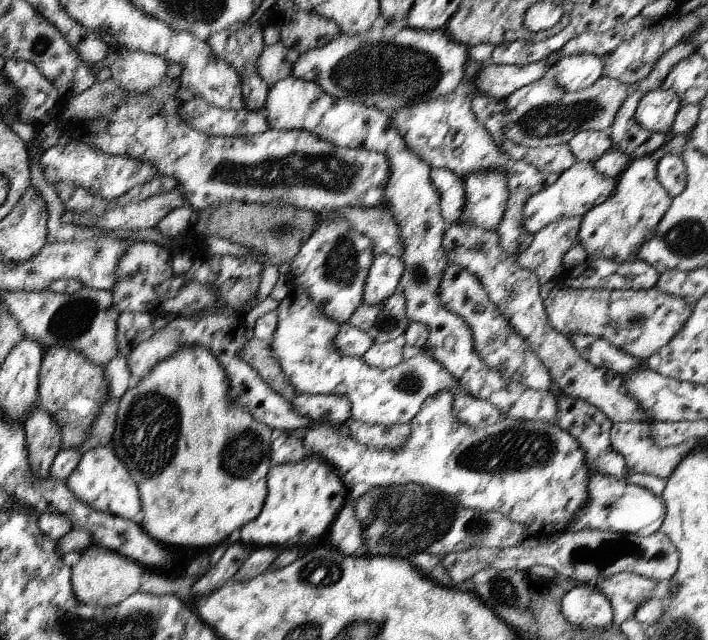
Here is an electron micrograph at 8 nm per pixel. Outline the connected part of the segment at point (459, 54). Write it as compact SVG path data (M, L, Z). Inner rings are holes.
M379 16L373 24L373 27L365 33L359 35L353 35L341 33L335 39L332 39L328 44L317 49L310 49L305 53L302 53L298 60L295 62L291 75L296 78L304 79L305 81L315 82L324 92L332 95L337 99L348 99L350 102L364 103L369 107L377 107L380 111L388 113L388 117L391 118L392 113L406 105L412 105L413 103L420 103L435 100L436 97L447 96L447 94L453 93L455 88L464 82L464 76L466 67L468 67L468 61L470 57L468 54L469 47L461 42L452 39L445 30L420 30L417 28L409 27L406 25L394 24L386 22L381 16Z

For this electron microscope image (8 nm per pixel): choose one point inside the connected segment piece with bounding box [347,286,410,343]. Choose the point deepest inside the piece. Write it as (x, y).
(386, 321)

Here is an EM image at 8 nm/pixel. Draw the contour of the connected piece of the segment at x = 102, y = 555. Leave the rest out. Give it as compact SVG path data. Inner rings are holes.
M92 544L81 552L76 566L71 568L72 590L75 597L86 605L105 609L117 605L139 591L144 568L119 552Z

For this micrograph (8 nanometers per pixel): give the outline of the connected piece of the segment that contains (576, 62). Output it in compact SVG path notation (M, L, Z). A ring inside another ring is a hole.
M596 55L562 57L550 66L550 74L566 92L576 92L592 86L602 77L603 62Z

